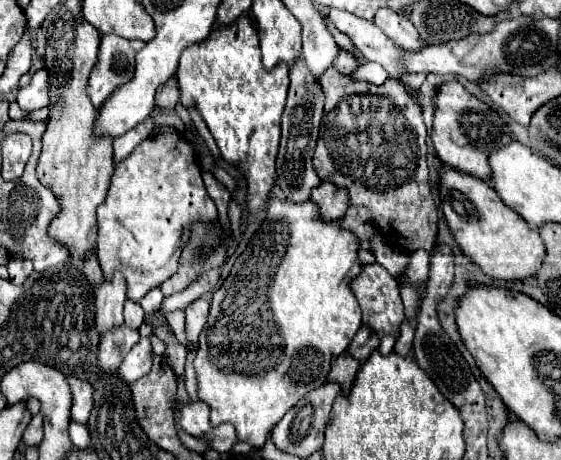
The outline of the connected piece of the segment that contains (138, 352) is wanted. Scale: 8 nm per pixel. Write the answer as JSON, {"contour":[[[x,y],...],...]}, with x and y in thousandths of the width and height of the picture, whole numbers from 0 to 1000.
{"contour":[[[251,733],[244,750],[237,750],[237,759],[226,767],[226,776],[216,789],[212,802],[212,820],[237,837],[248,820],[262,815],[262,807],[269,807],[273,793],[273,759],[269,759],[269,733]]]}

